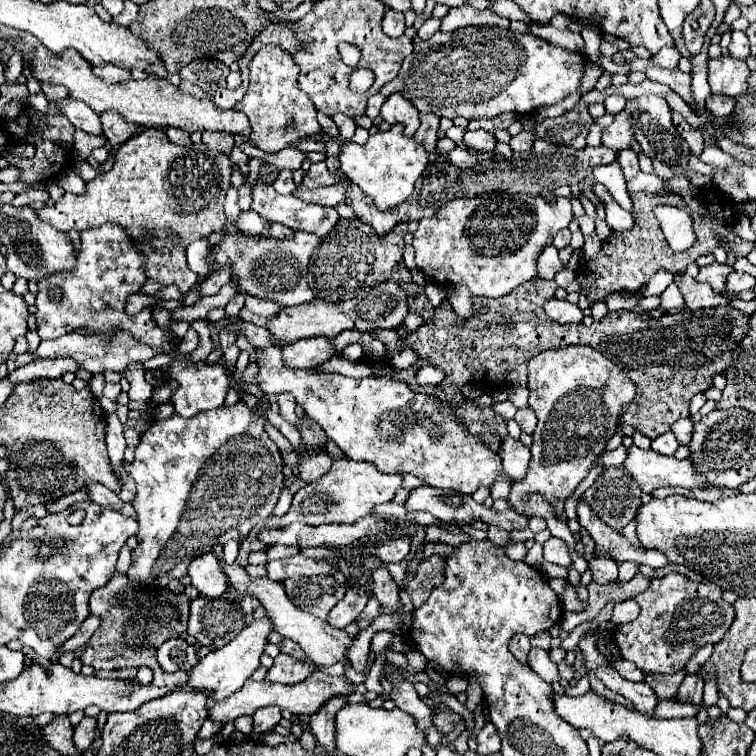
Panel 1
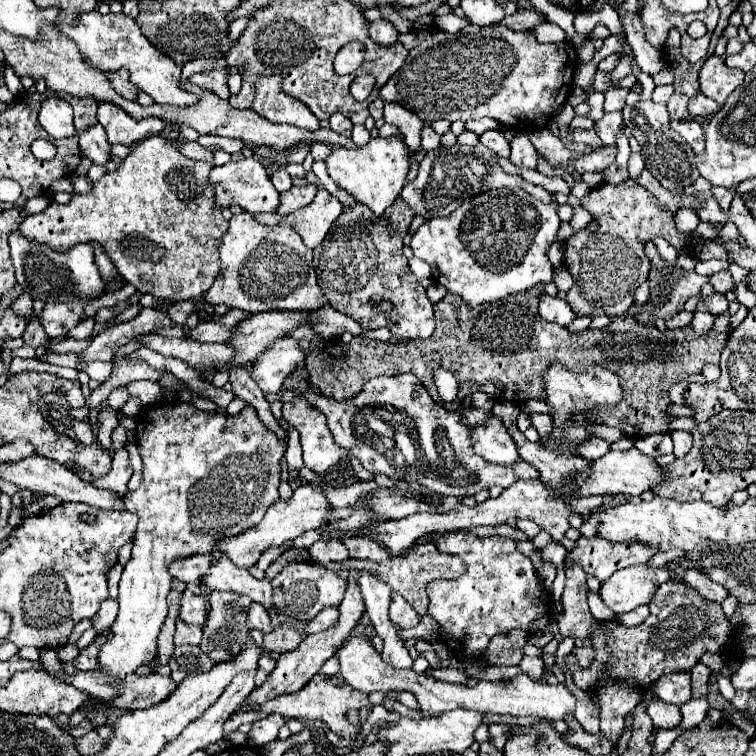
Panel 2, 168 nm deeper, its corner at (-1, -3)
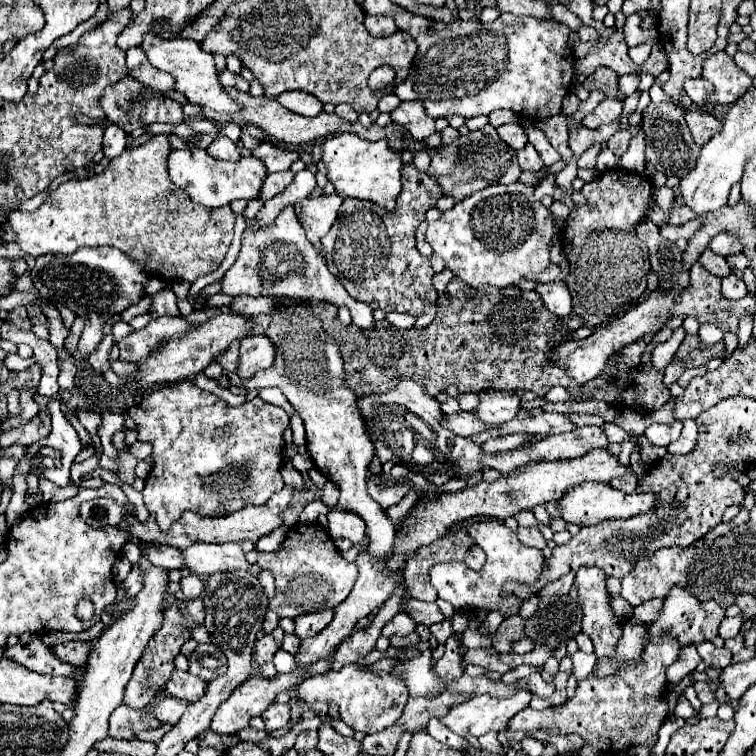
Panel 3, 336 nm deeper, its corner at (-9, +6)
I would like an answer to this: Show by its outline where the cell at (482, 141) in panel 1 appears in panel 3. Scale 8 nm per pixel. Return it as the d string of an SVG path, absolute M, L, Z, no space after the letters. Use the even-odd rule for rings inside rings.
M508 123L508 125L500 125L498 129L498 135L500 135L500 139L506 143L506 145L510 145L514 151L518 151L518 149L522 149L526 143L528 143L528 137L526 137L526 133L524 133L524 129L518 125L518 123Z

